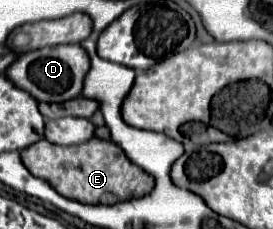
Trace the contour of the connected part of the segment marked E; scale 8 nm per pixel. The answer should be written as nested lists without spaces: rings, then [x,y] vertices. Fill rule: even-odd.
[[[99,137],[71,147],[61,147],[41,139],[35,145],[23,149],[21,159],[35,177],[45,179],[55,191],[81,203],[113,205],[133,197],[145,197],[155,187],[155,179],[131,163],[117,143]]]

